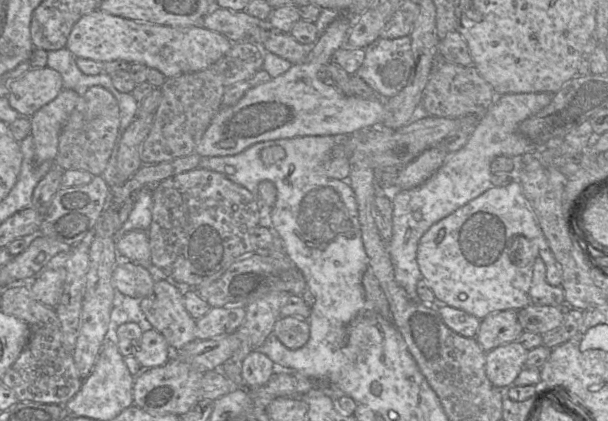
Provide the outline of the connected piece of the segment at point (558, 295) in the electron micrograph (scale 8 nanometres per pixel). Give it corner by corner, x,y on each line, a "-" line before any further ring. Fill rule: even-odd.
537,257
533,266
534,276
529,289
531,304
541,306
561,306
565,304
565,294
561,286
551,286
546,280
546,266

